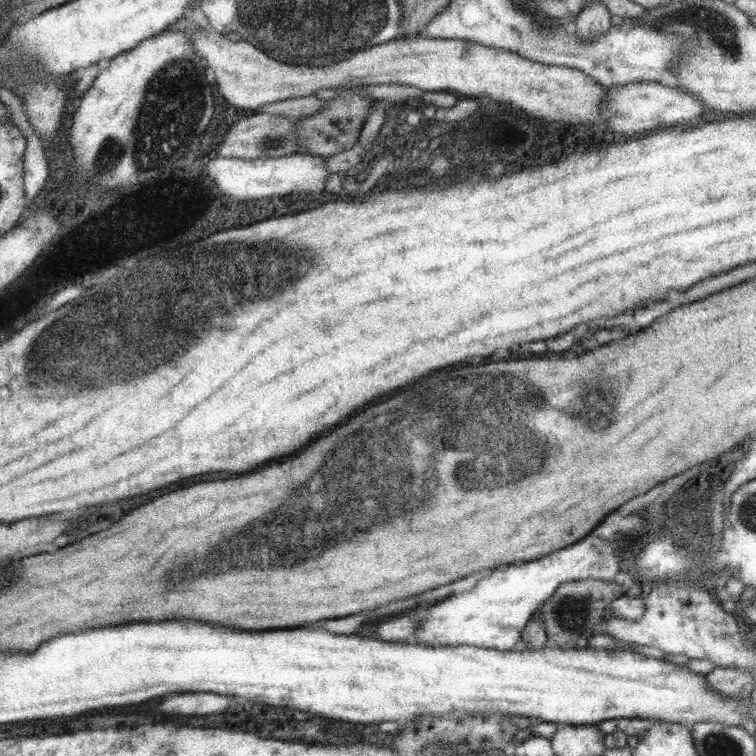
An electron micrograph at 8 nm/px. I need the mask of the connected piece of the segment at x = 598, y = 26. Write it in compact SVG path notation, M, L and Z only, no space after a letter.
M599 1L591 2L574 19L577 39L591 39L595 41L599 35L605 33L611 24L611 14Z

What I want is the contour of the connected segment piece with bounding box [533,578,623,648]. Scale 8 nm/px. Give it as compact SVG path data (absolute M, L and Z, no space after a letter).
M593 578L563 582L555 588L555 592L551 596L547 596L547 600L543 600L543 604L539 604L533 617L539 618L539 621L543 623L549 644L570 648L580 636L589 638L595 634L593 625L597 622L601 623L609 602L621 595L623 595L623 588L615 582Z

